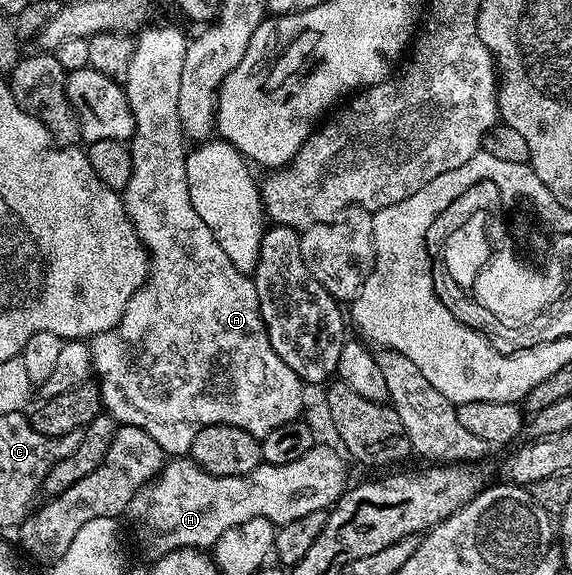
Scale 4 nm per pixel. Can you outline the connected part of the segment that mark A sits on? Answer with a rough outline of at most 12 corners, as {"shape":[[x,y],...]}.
{"shape":[[137,31],[120,197],[150,272],[88,345],[105,413],[189,455],[301,415],[253,277],[188,196],[188,38]]}

